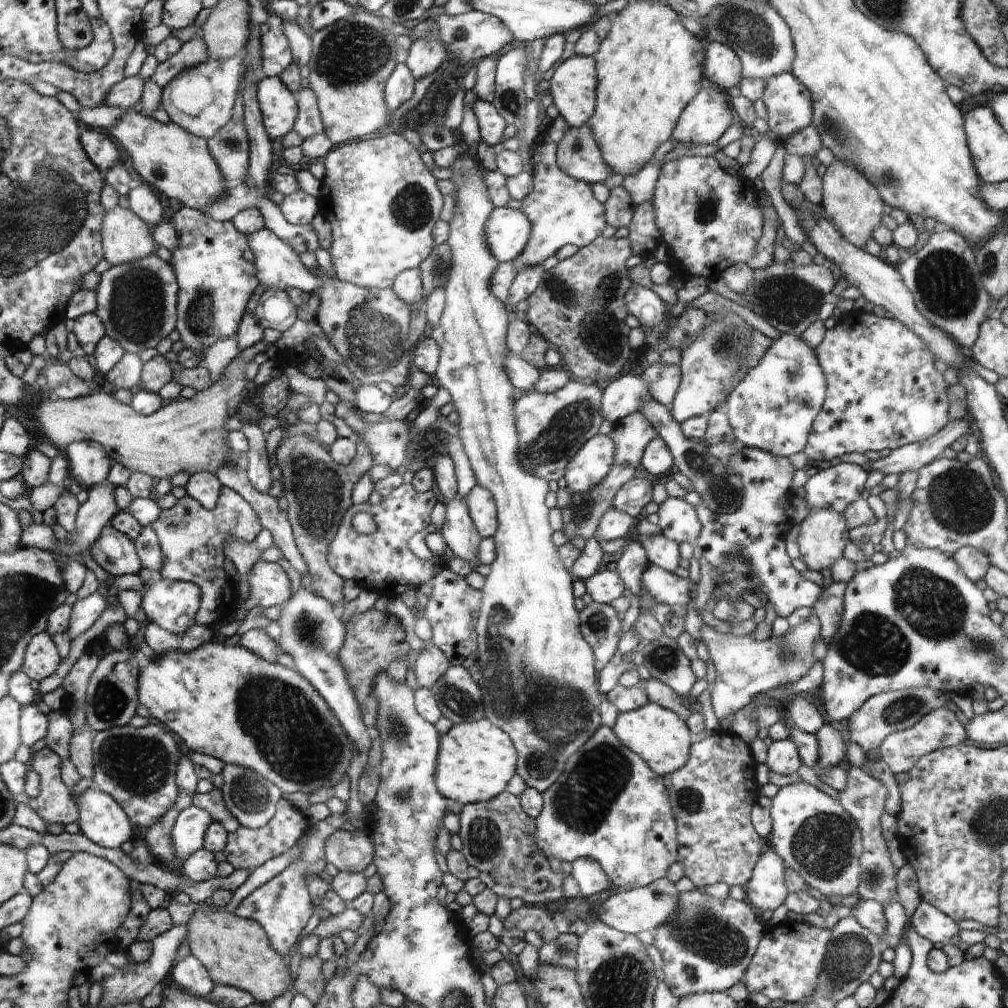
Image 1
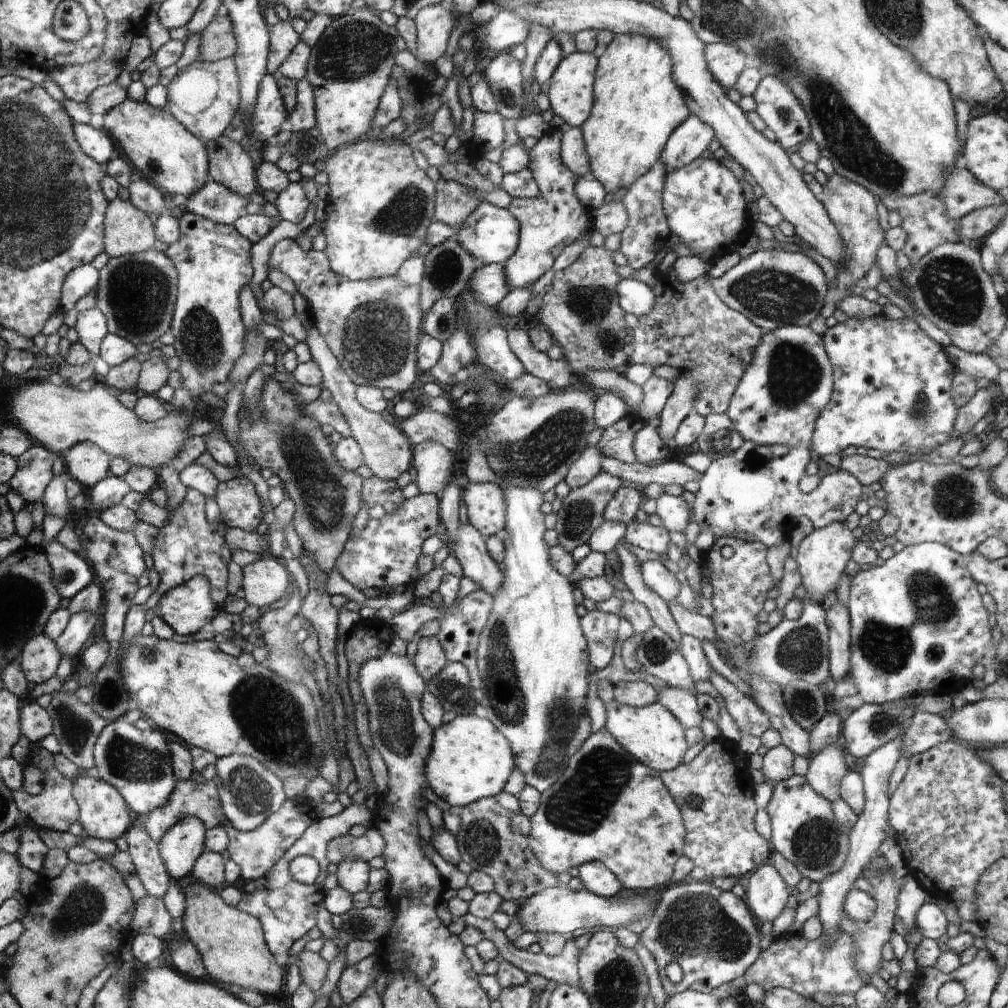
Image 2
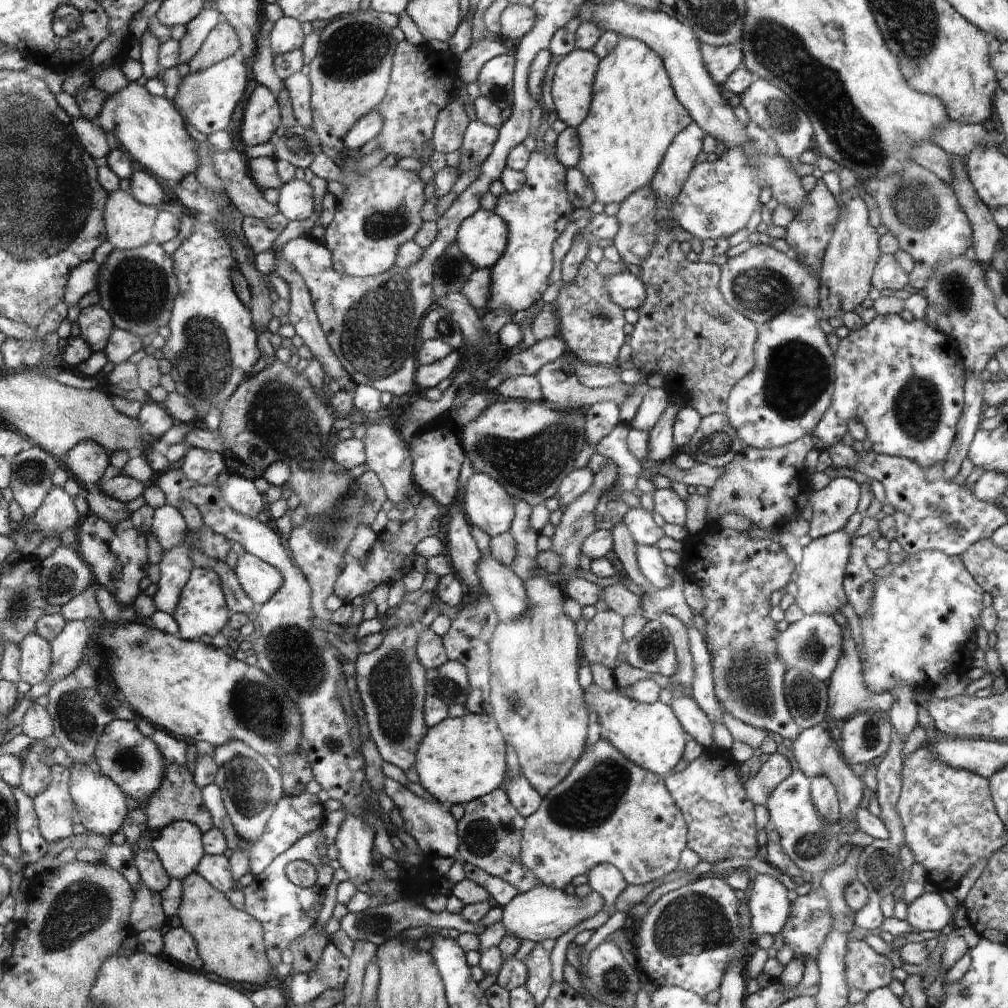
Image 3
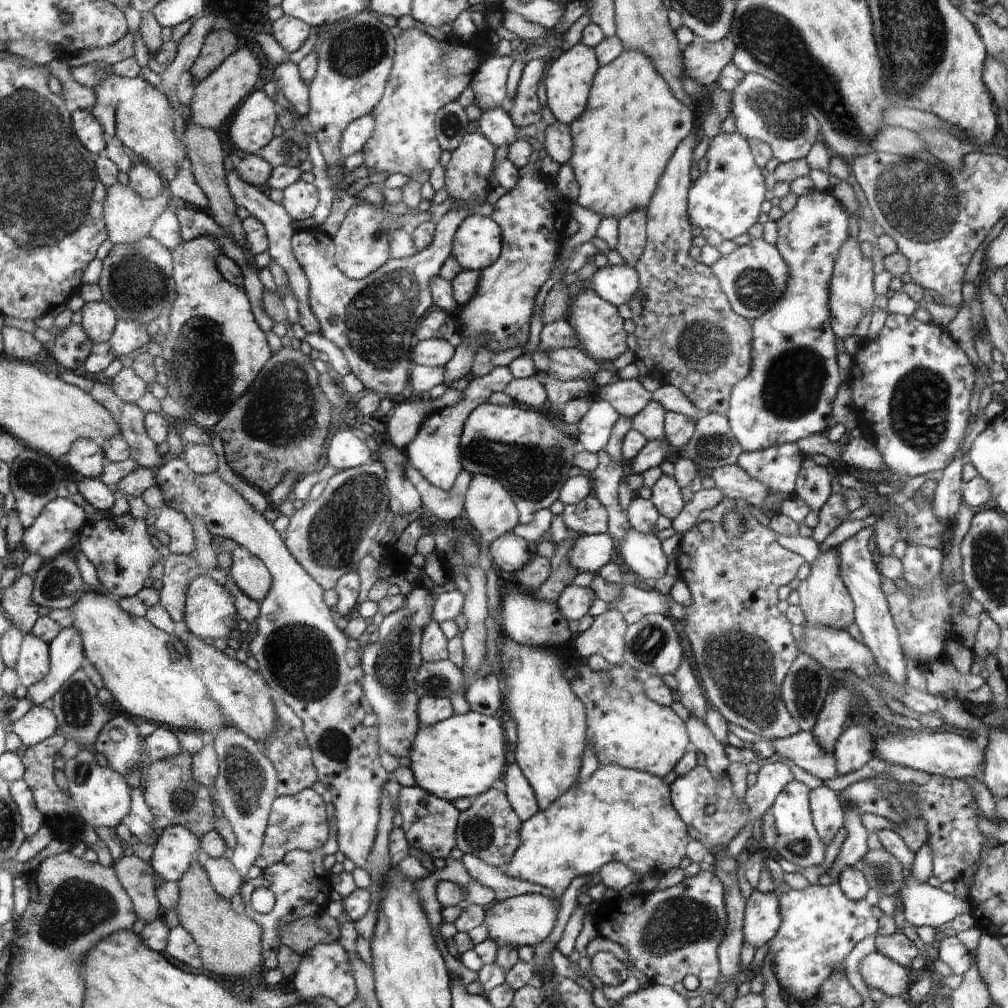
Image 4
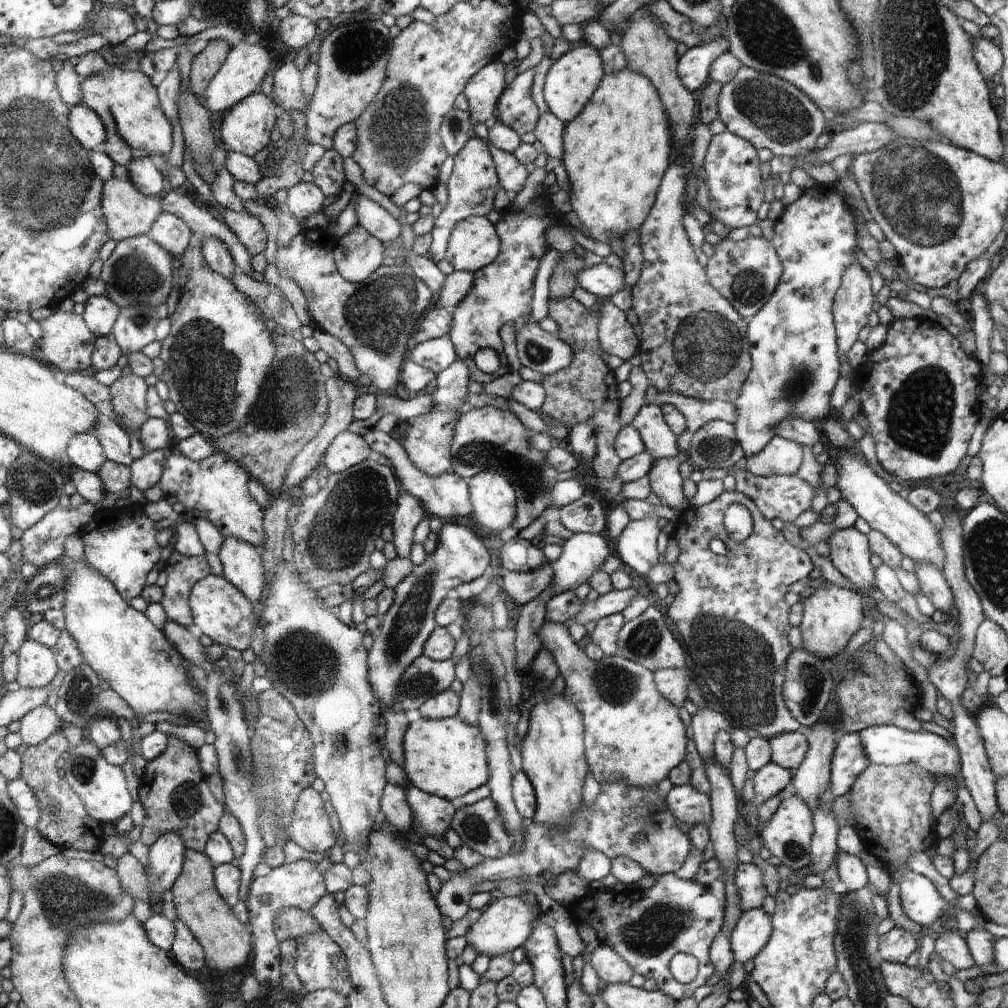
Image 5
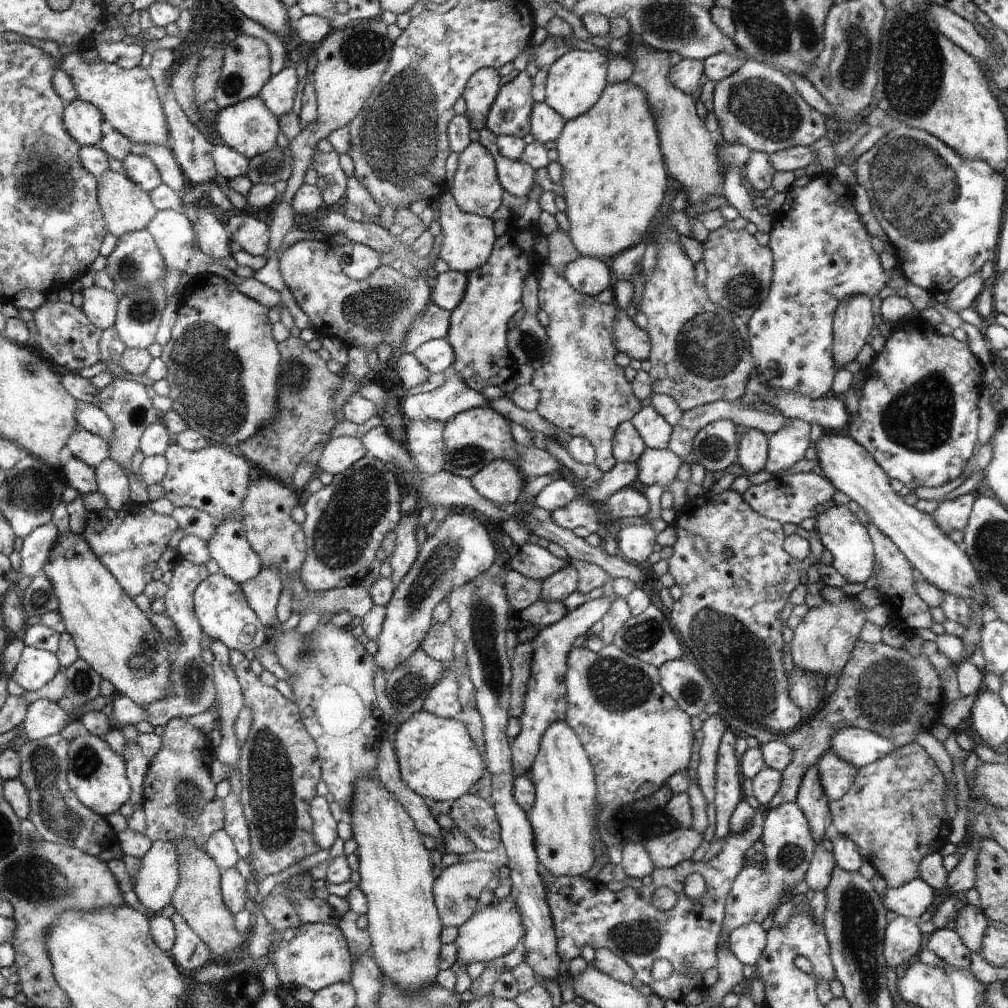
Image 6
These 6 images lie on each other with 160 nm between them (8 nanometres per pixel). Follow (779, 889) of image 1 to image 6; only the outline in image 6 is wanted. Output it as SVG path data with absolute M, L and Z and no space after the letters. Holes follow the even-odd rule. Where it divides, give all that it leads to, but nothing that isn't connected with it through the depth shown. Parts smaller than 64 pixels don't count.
M751 922L729 932L729 947L744 965L756 966L766 950L767 932L760 923Z

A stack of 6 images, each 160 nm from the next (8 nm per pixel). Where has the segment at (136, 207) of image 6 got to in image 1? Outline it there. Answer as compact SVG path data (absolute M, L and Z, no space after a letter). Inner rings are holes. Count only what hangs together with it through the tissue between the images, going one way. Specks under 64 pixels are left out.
M118 205L103 222L105 258L114 266L143 259L154 253L152 235L147 221Z

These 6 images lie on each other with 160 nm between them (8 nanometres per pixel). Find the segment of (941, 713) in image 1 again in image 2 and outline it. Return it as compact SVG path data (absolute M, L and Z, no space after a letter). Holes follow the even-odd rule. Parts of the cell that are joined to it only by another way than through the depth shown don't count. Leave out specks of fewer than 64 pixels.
M916 711L901 744L901 756L910 758L937 744L954 739L952 729L940 714Z

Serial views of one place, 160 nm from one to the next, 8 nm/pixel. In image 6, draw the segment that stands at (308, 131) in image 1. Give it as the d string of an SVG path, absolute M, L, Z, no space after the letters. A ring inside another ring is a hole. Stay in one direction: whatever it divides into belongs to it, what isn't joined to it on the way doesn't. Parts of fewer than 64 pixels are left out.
M286 67L272 75L258 95L276 116L282 116L297 109L294 104L297 87L295 68Z

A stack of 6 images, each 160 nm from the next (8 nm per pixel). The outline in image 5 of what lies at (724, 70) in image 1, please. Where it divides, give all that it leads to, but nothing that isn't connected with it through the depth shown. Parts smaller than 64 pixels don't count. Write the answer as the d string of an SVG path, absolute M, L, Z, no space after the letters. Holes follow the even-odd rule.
M725 36L716 37L711 42L688 49L679 59L678 73L680 80L692 92L702 89L708 80L708 70L715 60L730 50L731 43Z

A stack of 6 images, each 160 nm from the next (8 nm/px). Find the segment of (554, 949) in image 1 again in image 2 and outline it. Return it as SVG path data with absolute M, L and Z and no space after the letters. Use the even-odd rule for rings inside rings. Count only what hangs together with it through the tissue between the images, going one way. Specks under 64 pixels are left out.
M469 912L466 913L462 920L464 920L465 926L474 927L476 930L479 930L483 934L484 939L488 939L492 941L496 948L499 950L499 956L504 961L511 962L514 966L521 968L526 974L538 974L544 979L548 979L549 981L556 983L564 983L572 985L577 989L580 989L583 993L585 990L583 989L583 982L580 980L579 972L577 969L577 958L576 956L576 946L573 941L565 942L564 948L560 954L556 956L548 956L544 954L544 951L540 953L532 953L527 949L519 949L514 946L507 938L503 931L498 930L492 919L483 919L472 916Z

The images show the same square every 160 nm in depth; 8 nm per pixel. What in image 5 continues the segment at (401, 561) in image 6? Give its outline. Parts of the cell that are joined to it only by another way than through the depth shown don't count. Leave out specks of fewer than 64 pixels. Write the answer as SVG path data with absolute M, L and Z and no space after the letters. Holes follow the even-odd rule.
M408 491L399 496L398 510L395 512L395 523L393 526L393 543L397 556L403 559L410 558L414 529L426 516L421 502Z

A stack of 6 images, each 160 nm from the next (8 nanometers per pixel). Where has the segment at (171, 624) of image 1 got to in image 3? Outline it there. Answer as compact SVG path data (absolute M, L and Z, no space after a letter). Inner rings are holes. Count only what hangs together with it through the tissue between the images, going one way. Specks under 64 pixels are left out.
M195 567L183 588L179 604L172 616L179 626L179 636L189 641L200 640L203 635L220 634L229 623L231 610L226 606L219 576L210 569Z

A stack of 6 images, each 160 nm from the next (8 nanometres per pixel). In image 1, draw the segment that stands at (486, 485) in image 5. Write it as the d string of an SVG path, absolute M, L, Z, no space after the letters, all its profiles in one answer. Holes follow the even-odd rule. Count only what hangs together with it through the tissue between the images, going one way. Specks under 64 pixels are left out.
M476 485L465 498L471 519L482 539L493 537L499 530L498 506L487 488Z

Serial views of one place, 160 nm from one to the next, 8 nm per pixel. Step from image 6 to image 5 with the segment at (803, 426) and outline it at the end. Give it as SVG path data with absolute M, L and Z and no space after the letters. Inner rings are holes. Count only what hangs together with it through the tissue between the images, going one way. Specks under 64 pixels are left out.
M774 436L758 455L744 457L748 472L757 477L793 475L799 471L804 452L799 442Z

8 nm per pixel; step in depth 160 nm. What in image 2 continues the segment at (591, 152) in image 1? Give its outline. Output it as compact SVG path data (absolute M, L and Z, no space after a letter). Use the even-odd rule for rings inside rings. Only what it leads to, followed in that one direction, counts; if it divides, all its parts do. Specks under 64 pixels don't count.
M565 127L562 138L563 163L577 177L590 175L591 159L587 153L586 141L581 127Z

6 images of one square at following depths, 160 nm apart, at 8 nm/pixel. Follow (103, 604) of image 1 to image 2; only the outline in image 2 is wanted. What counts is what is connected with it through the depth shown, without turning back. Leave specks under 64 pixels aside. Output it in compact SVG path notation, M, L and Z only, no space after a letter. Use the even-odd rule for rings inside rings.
M90 611L74 613L72 615L67 631L57 640L64 656L69 656L79 661L82 648L86 646L86 642L90 640L92 632L96 630L98 618L100 617Z

